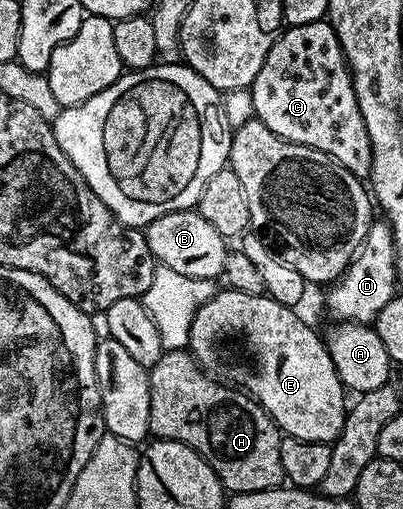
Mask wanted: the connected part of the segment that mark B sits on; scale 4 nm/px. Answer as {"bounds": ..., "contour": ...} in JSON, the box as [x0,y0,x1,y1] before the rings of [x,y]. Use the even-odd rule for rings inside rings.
{"bounds":[144,209,228,279],"contour":[[[197,209],[168,212],[152,220],[144,228],[146,243],[158,266],[172,268],[172,272],[181,272],[184,276],[217,279],[226,269],[228,242],[200,216]]]}

